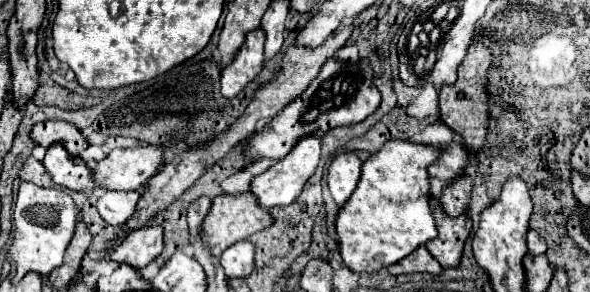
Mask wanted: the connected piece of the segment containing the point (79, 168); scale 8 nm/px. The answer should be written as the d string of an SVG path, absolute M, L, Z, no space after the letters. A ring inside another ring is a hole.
M50 145L44 157L44 167L50 175L50 179L66 189L72 191L82 191L82 189L92 189L92 175L86 163L80 157L72 157L66 153L62 145Z

